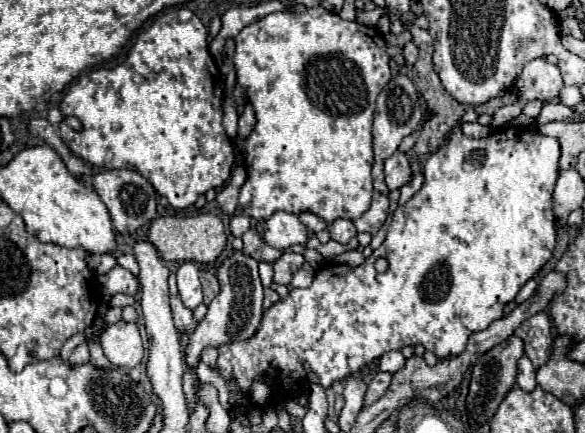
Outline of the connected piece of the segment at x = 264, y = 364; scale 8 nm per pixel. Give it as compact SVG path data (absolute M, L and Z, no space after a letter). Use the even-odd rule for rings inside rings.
M506 126L506 128L498 128L494 130L490 136L486 138L468 138L464 136L458 128L450 134L450 138L444 142L442 148L438 148L434 154L430 154L430 158L424 162L424 170L426 170L426 188L422 184L422 188L400 208L396 208L394 216L392 216L392 224L388 228L388 234L386 234L386 240L382 242L382 246L378 250L372 252L370 258L364 260L364 264L356 266L356 268L348 268L348 266L342 266L342 264L334 264L334 262L328 262L324 264L316 276L314 276L314 282L308 286L308 288L294 288L286 300L280 300L276 302L262 318L262 324L260 324L260 330L256 336L252 336L250 340L246 342L232 342L232 344L224 344L218 348L218 372L224 374L226 382L228 382L228 388L230 388L230 402L232 406L236 402L244 404L246 408L250 408L250 400L248 398L240 398L248 394L250 390L250 382L262 374L264 380L270 384L270 372L272 372L272 388L278 386L282 390L286 390L288 394L294 392L294 390L300 390L298 386L306 380L306 372L302 368L302 362L308 362L312 372L318 376L320 384L324 388L328 388L332 382L336 380L342 380L346 376L350 376L352 372L360 370L362 366L370 364L372 360L380 358L382 354L390 352L390 350L400 350L402 346L416 346L416 344L422 344L426 350L430 350L436 358L448 358L448 356L458 356L464 348L466 348L466 340L470 338L470 334L474 332L480 332L480 330L486 330L494 320L502 318L504 314L504 306L508 302L512 302L518 294L518 290L530 280L534 278L542 266L552 258L552 252L556 248L556 218L554 218L554 212L552 212L552 192L554 192L554 182L558 180L558 174L560 174L560 146L558 146L558 140L556 138L550 138L546 134L540 134L540 132L530 132L526 134L524 130L518 130L518 128L512 128L512 126ZM378 258L386 258L388 260L388 270L386 272L376 272L374 268L374 262Z

